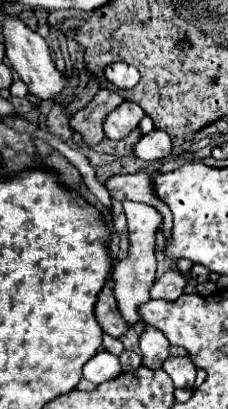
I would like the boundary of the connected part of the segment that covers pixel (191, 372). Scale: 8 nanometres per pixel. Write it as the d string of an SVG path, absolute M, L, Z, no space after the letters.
M170 356L162 370L172 378L174 386L176 388L186 388L186 390L192 390L194 388L194 380L196 380L196 366L192 364L190 358L176 358L176 356Z

